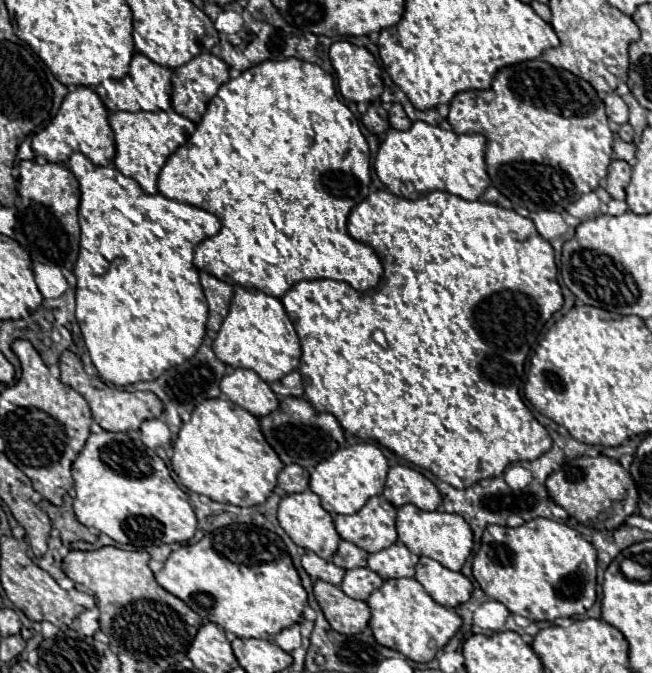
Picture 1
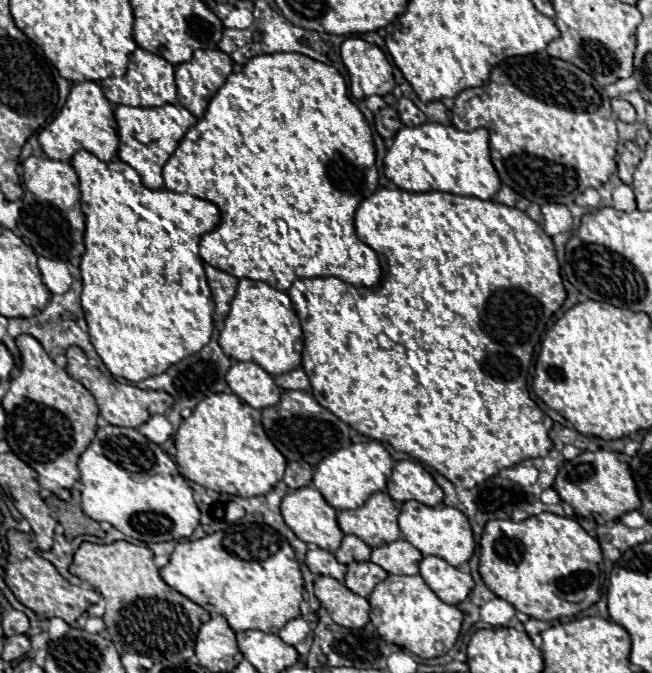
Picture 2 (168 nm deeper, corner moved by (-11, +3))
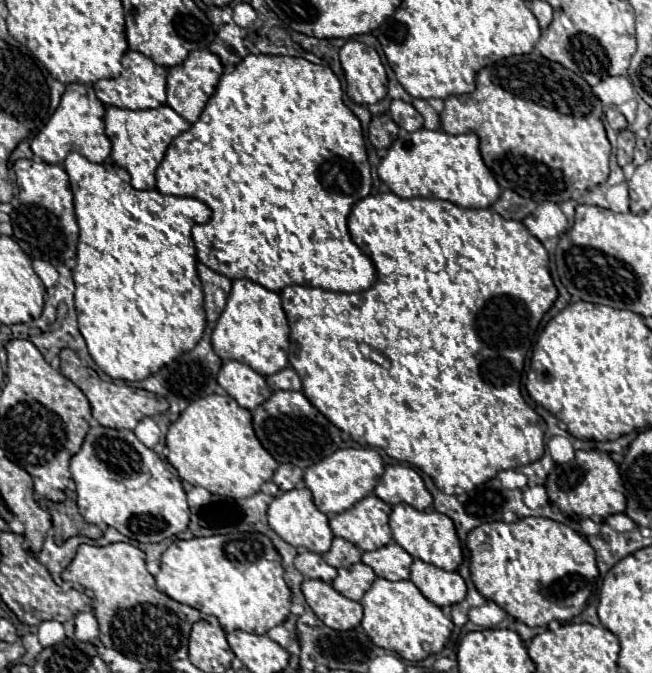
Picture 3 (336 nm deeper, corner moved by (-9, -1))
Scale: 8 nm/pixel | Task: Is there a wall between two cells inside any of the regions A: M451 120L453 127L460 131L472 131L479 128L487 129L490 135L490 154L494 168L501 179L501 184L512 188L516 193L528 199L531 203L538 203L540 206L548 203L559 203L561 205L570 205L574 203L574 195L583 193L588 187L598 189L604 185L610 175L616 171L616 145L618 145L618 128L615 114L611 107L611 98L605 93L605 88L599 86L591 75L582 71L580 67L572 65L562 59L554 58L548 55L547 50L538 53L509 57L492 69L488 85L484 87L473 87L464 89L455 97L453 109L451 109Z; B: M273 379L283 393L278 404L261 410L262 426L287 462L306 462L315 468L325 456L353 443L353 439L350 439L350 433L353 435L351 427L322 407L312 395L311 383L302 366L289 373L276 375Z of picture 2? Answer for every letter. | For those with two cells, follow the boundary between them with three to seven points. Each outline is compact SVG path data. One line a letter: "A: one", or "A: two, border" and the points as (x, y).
A: one
B: two, border (283, 390), (299, 389), (310, 392)

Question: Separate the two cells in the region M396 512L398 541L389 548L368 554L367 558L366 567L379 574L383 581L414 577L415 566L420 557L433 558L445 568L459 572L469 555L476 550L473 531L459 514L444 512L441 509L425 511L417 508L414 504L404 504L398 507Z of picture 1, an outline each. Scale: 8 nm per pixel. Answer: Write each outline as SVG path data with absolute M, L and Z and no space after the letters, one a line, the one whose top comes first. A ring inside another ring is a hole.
M404 504L398 507L396 512L398 541L405 544L410 552L417 556L433 558L445 568L459 572L469 555L476 550L473 531L459 514L444 512L441 509L425 511L414 504Z
M400 541L380 550L368 554L367 568L381 576L383 581L397 578L410 578L415 575L415 566L420 556L410 552L409 548Z

